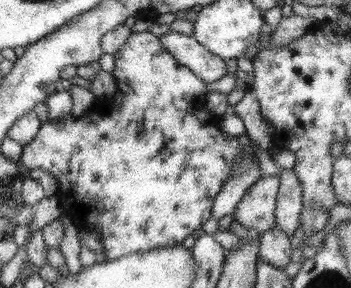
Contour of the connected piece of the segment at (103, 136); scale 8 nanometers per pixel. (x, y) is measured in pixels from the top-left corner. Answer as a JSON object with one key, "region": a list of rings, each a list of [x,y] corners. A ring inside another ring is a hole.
{"region":[[[151,32],[132,33],[131,37],[123,45],[123,48],[114,54],[115,66],[112,74],[117,81],[117,91],[112,96],[97,98],[93,106],[82,114],[74,116],[69,113],[66,117],[54,121],[45,121],[37,136],[24,145],[19,163],[23,172],[30,171],[33,168],[41,168],[45,172],[51,172],[58,182],[57,196],[60,199],[60,205],[69,218],[77,227],[91,228],[95,234],[99,235],[99,240],[104,244],[104,254],[107,258],[115,260],[116,258],[127,256],[133,253],[147,252],[155,248],[165,248],[166,246],[177,246],[181,244],[193,232],[201,229],[202,224],[212,217],[212,206],[214,198],[220,192],[228,176],[232,174],[234,162],[242,152],[254,154],[251,140],[247,132],[241,135],[228,135],[220,129],[220,123],[213,123],[215,117],[206,107],[207,83],[199,78],[192,70],[179,64],[163,48],[161,41]]]}

